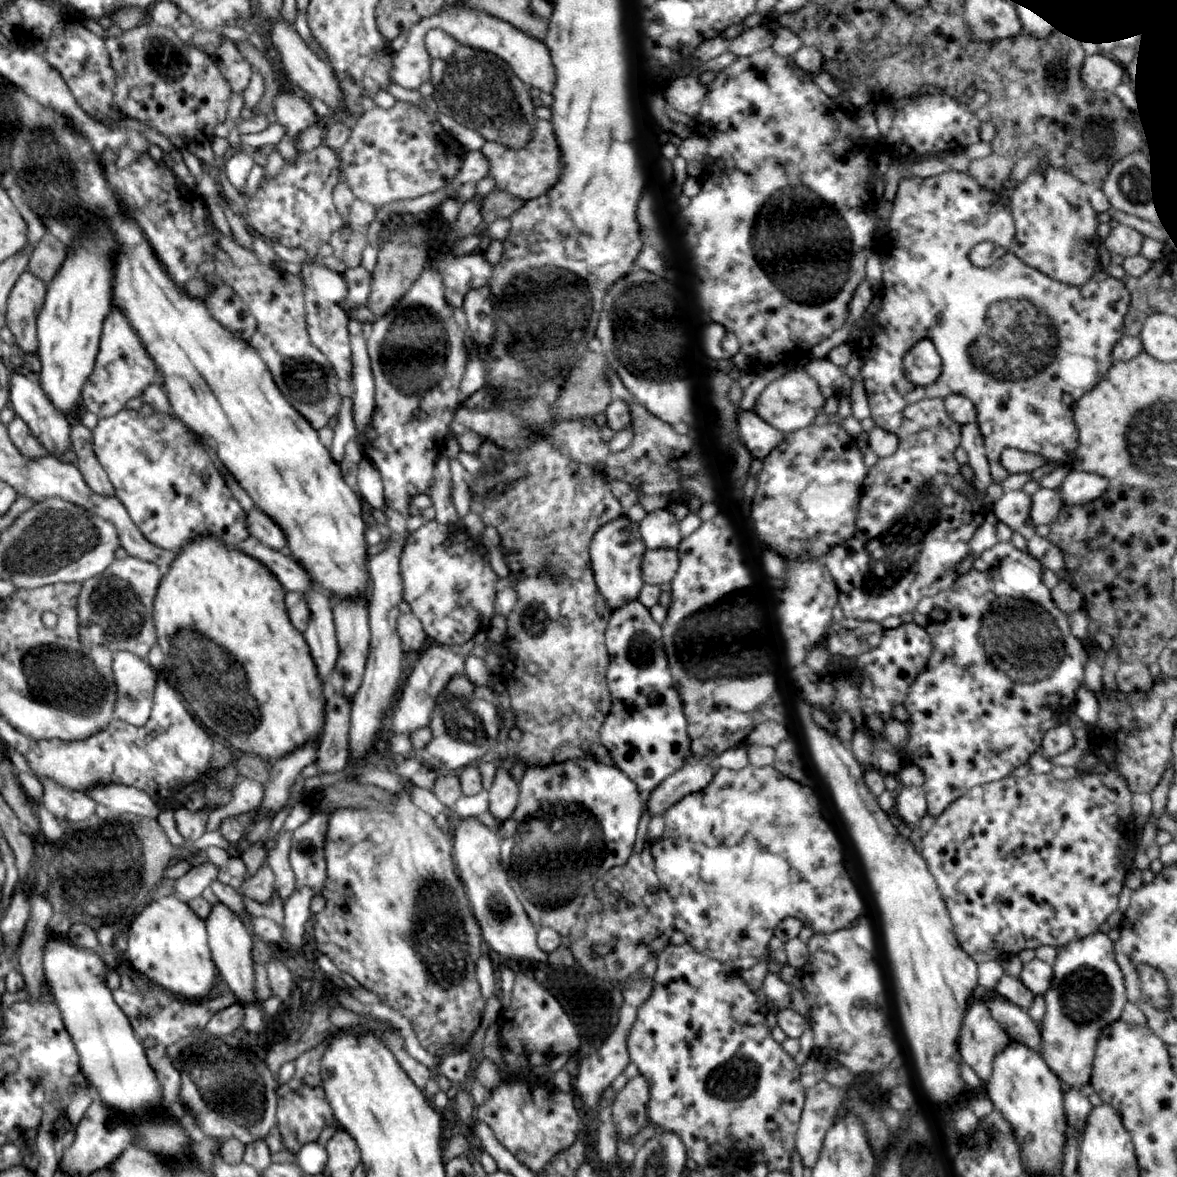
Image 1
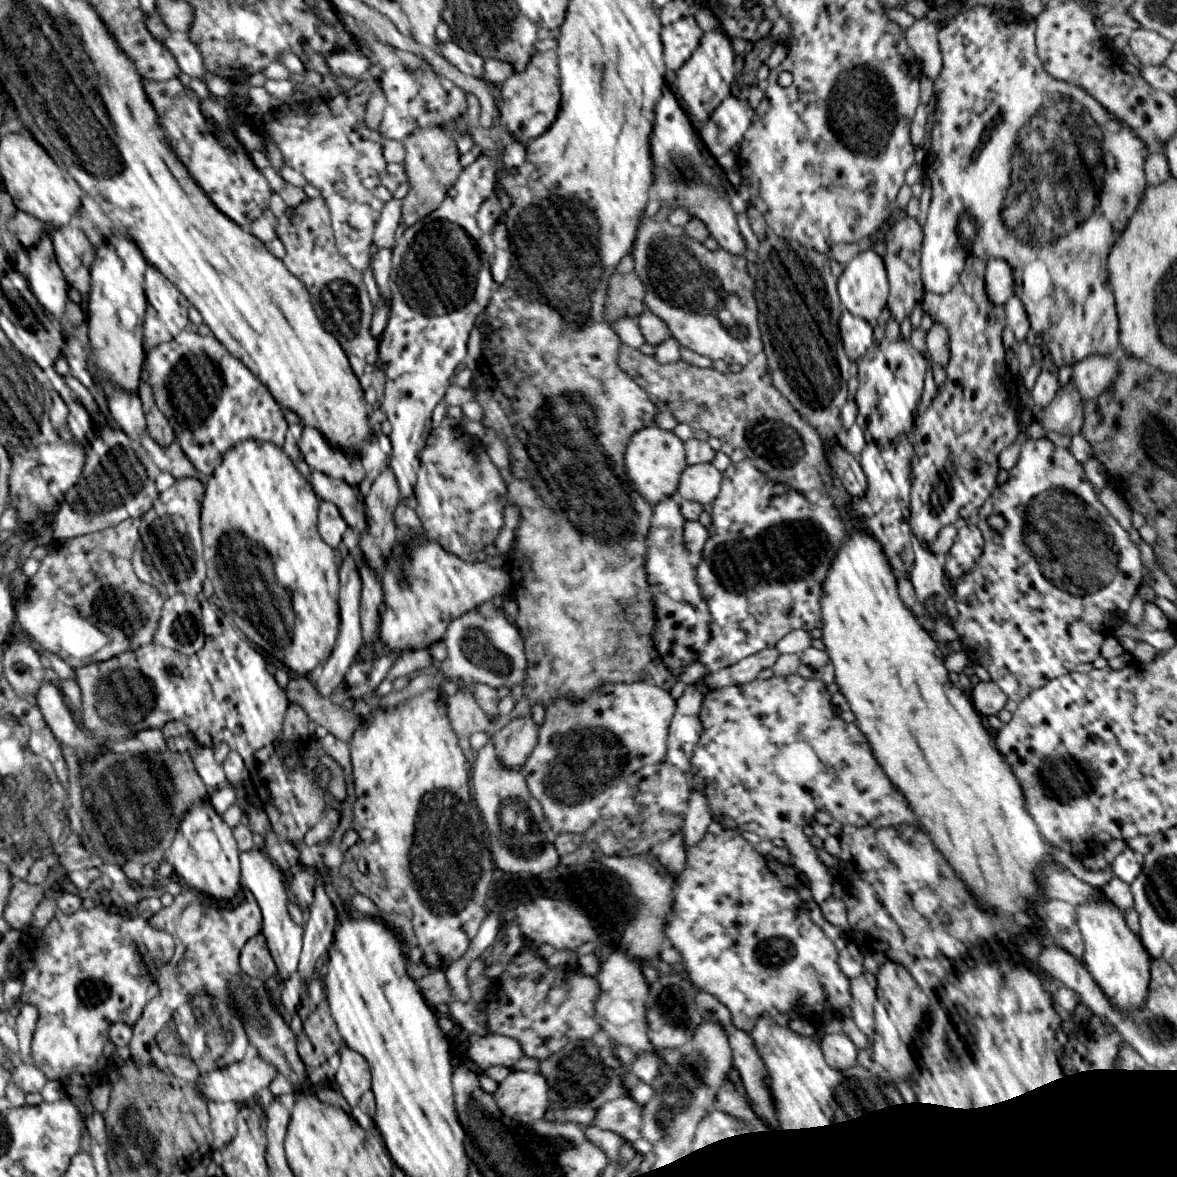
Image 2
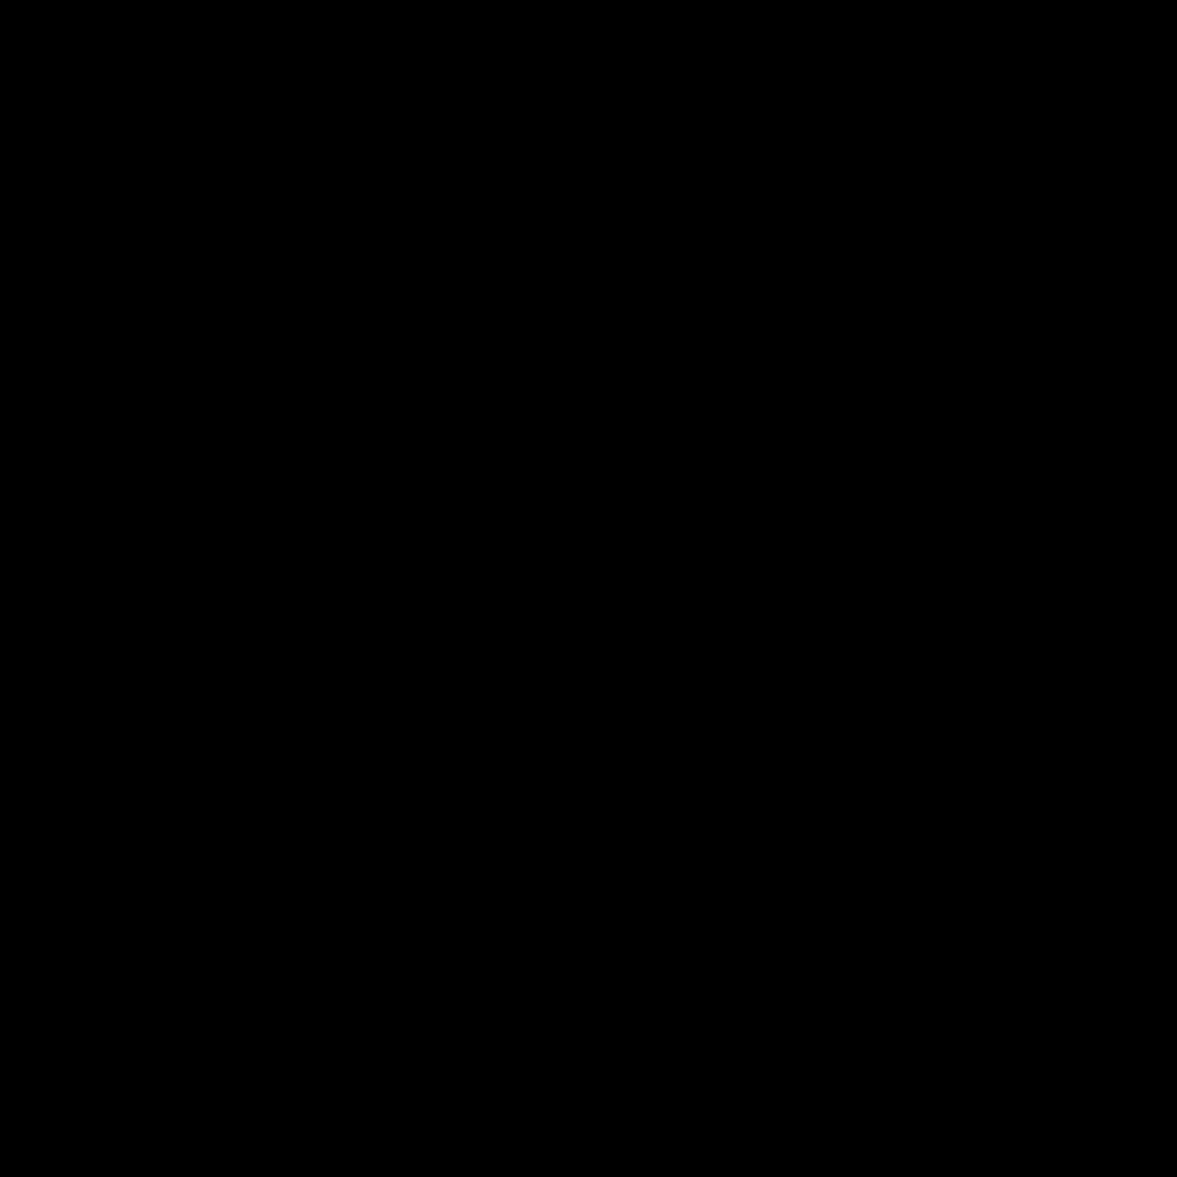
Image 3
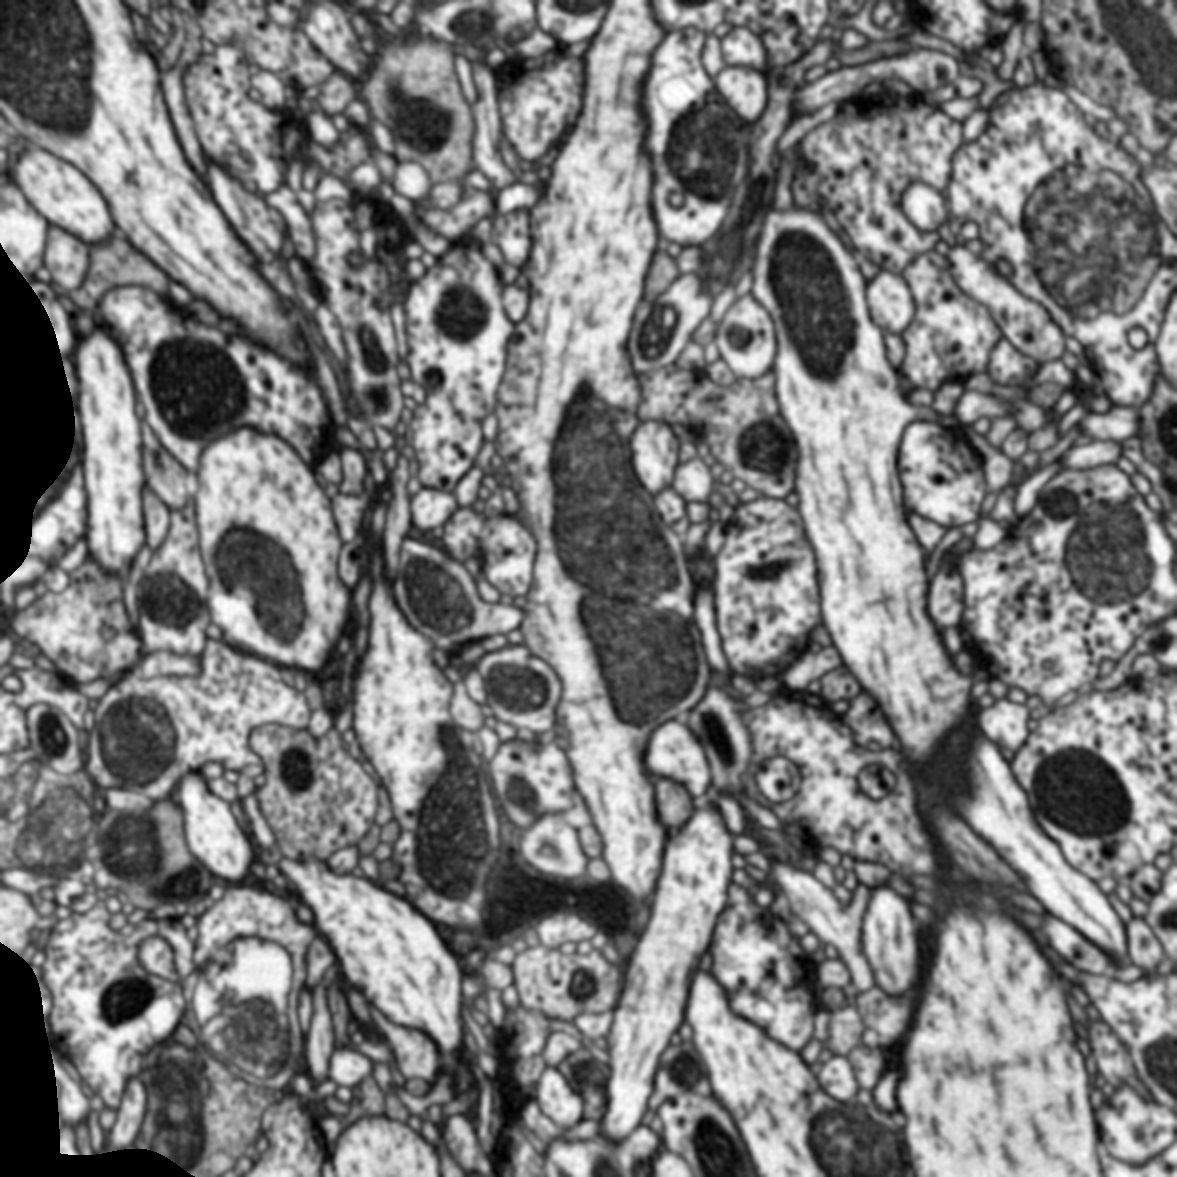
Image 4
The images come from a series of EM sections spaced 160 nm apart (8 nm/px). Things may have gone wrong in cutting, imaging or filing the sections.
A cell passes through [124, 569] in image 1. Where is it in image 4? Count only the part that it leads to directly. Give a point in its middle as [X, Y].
[173, 609]

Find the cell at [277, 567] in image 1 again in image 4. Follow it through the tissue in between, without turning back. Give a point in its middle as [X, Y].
[436, 594]

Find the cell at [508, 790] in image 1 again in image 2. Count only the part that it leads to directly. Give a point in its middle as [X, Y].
[517, 741]

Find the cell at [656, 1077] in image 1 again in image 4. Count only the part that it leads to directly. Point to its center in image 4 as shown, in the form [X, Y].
[769, 979]

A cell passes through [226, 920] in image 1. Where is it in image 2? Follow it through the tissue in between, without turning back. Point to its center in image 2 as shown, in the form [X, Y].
[284, 937]

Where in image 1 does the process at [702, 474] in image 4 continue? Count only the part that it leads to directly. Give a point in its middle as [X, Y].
[660, 566]

